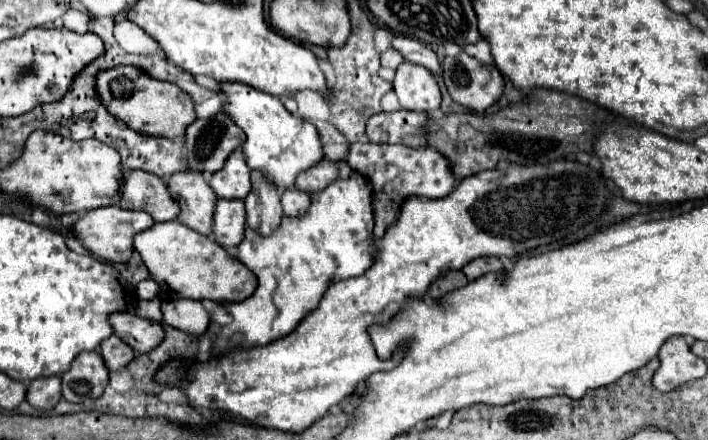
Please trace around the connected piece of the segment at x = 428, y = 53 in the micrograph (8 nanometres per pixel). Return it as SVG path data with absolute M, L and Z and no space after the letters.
M396 35L392 39L392 47L404 57L404 61L418 63L418 65L424 65L426 69L432 69L434 73L440 73L440 63L438 63L436 53L432 49L428 49L424 43L416 41L412 37Z

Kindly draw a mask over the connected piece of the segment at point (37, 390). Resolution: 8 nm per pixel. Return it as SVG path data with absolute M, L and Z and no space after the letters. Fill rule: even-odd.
M38 377L30 383L26 391L26 401L36 409L52 409L62 399L60 377Z

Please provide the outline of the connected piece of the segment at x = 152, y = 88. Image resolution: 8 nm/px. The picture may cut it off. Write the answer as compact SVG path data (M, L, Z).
M118 65L100 71L96 75L96 95L112 117L122 119L130 129L142 135L178 137L184 135L184 129L196 119L190 95L186 95L180 87L168 81L158 81L132 65Z

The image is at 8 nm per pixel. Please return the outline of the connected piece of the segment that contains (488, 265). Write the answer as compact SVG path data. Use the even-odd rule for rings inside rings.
M478 257L476 261L470 261L468 265L462 267L462 273L472 281L484 273L490 273L490 271L504 271L504 265L500 263L498 257Z

